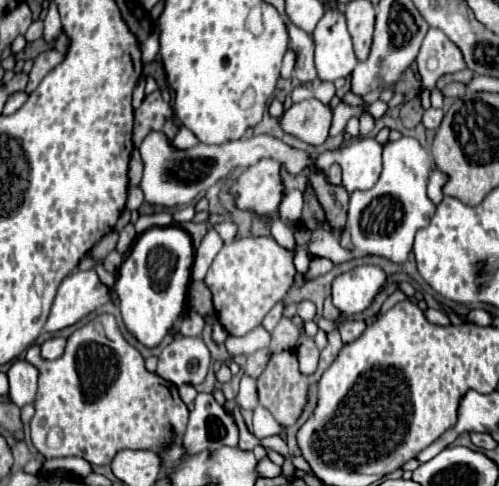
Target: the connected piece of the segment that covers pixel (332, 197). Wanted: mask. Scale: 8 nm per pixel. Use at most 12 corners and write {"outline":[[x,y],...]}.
{"outline":[[325,175],[309,177],[335,233],[345,229],[349,193]]}

